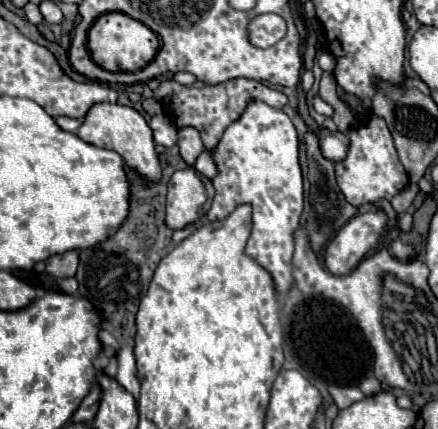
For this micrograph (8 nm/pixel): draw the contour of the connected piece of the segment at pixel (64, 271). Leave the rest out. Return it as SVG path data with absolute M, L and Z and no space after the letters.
M76 250L58 254L58 256L50 256L46 260L46 272L52 274L52 276L56 276L56 278L74 276L76 268L78 268L78 252Z

